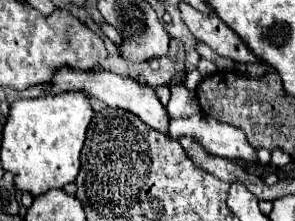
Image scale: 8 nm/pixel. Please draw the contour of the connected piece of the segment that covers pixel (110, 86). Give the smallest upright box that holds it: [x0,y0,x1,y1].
[52,67,168,135]

